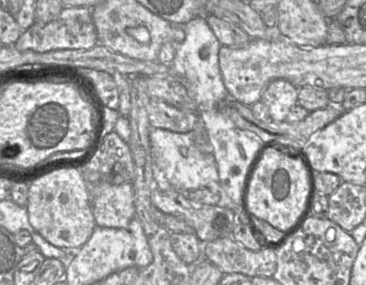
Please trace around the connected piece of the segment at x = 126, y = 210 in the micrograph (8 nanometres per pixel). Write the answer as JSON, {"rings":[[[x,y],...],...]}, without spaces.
{"rings":[[[99,183],[90,188],[95,223],[105,228],[126,228],[136,217],[132,183]]]}

